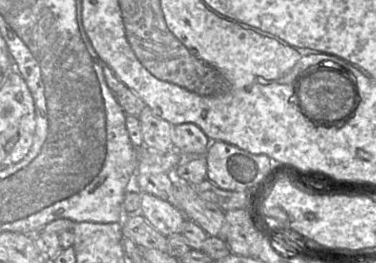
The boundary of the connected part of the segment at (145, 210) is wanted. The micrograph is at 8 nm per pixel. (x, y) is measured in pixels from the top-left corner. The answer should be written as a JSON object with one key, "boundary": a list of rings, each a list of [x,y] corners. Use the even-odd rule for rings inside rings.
{"boundary":[[[141,193],[140,200],[141,215],[159,233],[166,237],[180,233],[186,218],[177,207],[149,193]]]}

